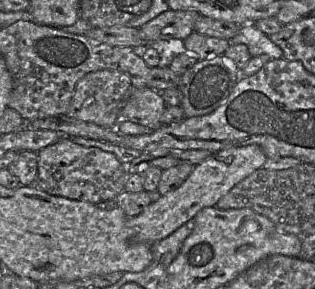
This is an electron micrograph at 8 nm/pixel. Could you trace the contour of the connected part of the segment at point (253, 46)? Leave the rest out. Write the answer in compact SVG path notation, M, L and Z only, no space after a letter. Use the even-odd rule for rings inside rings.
M254 23L242 25L238 34L228 41L231 45L246 45L251 57L267 54L272 59L283 58L281 48L277 46L268 35L258 29Z

